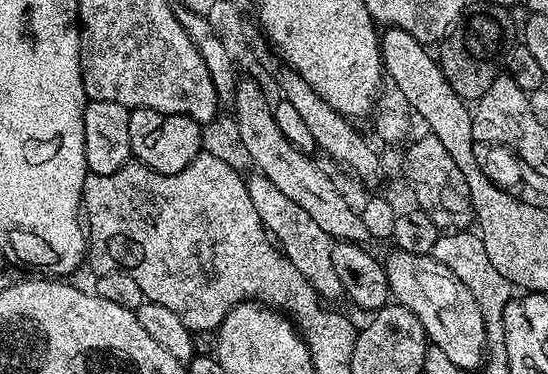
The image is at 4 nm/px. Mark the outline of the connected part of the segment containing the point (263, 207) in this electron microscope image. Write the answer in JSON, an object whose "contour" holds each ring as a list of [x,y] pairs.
{"contour":[[[253,172],[253,175],[248,175],[247,181],[251,204],[255,204],[255,212],[259,212],[259,220],[275,239],[281,253],[291,264],[295,264],[303,280],[307,280],[307,284],[315,288],[318,298],[340,299],[342,292],[339,275],[335,273],[335,268],[331,268],[331,248],[334,239],[330,238],[327,232],[323,232],[323,228],[319,228],[319,224],[311,220],[311,215],[304,208],[299,208],[299,204],[295,204],[295,200],[283,196],[283,192],[279,192],[279,188],[275,188],[275,184],[267,180],[267,176]]]}

